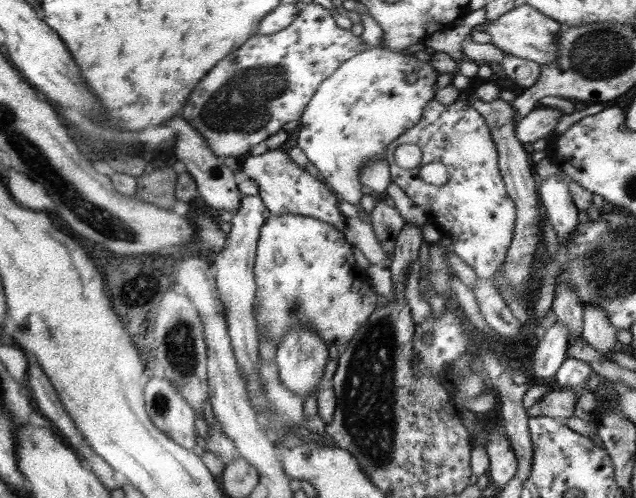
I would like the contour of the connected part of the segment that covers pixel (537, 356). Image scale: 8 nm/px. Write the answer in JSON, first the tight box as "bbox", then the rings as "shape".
{"bbox":[531,322,569,383],"shape":[[[555,322],[549,330],[546,330],[544,338],[538,342],[531,358],[535,382],[546,383],[546,379],[552,379],[556,376],[558,369],[568,358],[569,337],[568,328],[558,322]]]}

